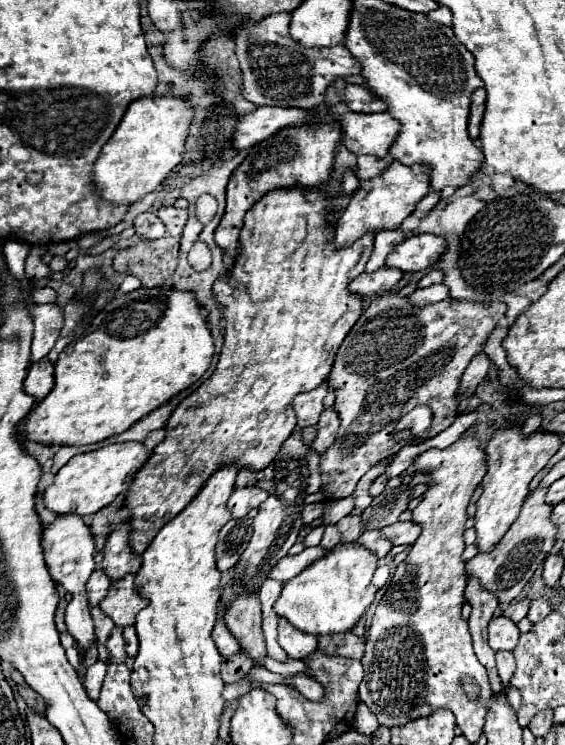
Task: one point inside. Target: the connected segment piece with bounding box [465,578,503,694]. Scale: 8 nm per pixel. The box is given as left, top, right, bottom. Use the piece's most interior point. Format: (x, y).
(483, 602)

